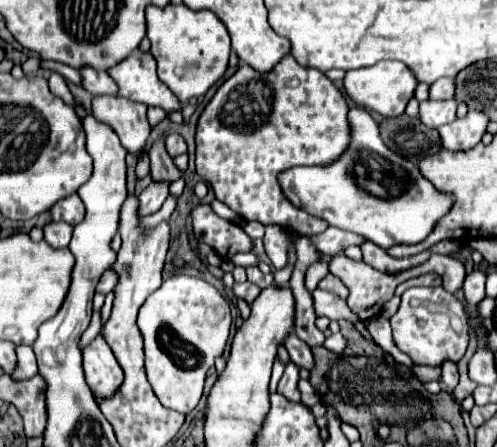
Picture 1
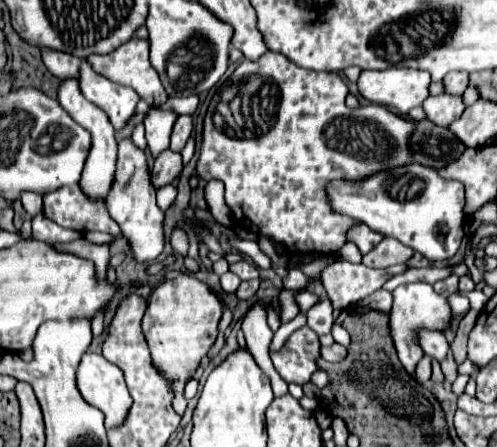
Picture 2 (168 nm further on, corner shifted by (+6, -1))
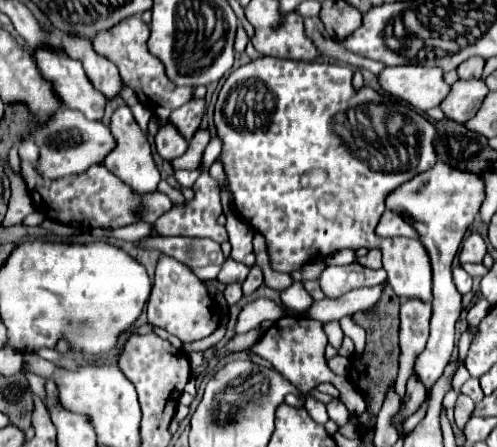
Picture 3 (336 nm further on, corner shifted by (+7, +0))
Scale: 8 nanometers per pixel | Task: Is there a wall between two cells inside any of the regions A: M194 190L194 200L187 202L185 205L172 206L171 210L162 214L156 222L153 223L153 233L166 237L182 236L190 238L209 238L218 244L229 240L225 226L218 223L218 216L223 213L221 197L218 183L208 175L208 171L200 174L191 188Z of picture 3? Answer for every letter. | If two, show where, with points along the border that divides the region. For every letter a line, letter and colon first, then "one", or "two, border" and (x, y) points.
A: one

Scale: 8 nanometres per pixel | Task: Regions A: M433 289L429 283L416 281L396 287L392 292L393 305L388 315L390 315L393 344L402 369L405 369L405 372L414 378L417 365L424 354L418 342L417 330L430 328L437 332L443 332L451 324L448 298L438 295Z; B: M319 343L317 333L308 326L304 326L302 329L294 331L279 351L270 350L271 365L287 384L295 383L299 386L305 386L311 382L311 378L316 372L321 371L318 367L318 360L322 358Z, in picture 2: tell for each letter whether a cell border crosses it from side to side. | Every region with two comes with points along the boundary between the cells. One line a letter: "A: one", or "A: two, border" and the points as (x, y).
A: one
B: one

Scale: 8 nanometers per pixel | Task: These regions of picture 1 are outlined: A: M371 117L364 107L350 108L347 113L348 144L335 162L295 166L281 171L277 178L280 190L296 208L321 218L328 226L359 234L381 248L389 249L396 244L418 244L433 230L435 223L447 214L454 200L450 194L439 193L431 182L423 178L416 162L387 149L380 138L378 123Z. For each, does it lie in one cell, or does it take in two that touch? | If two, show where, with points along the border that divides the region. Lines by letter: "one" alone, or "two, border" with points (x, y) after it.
A: one

